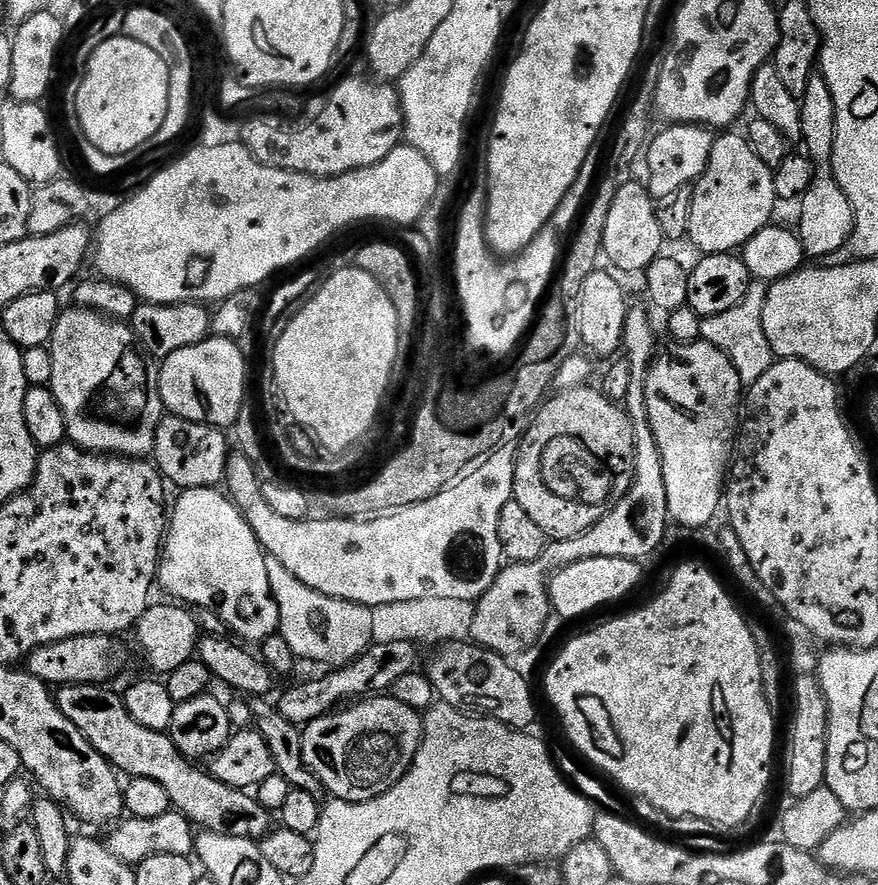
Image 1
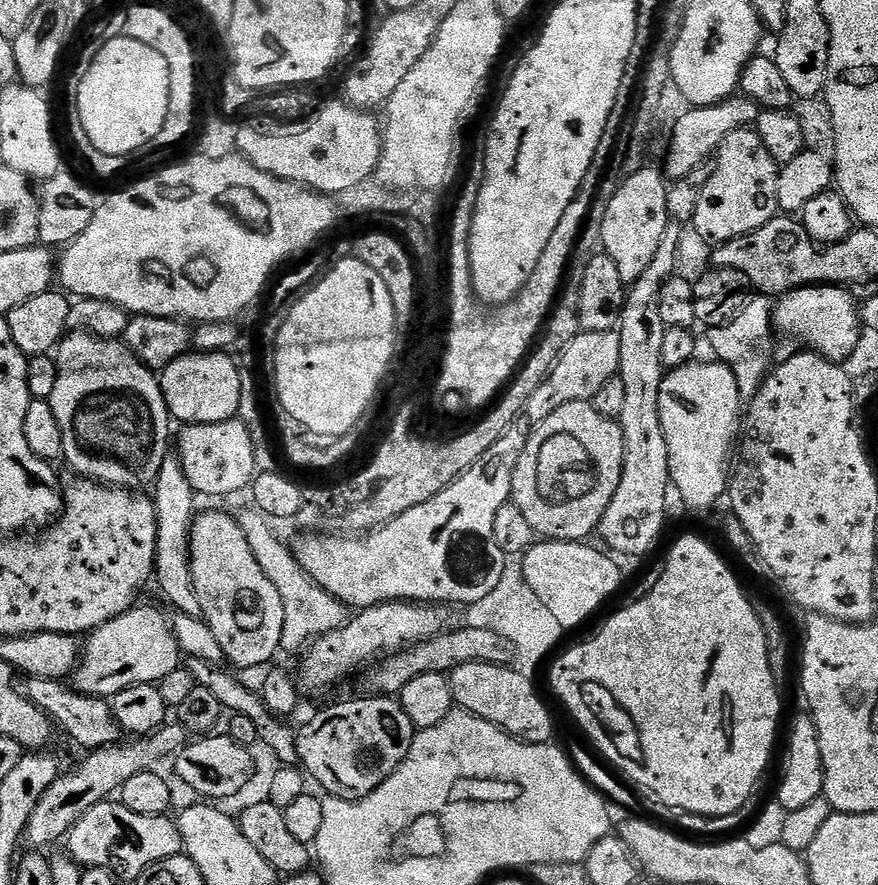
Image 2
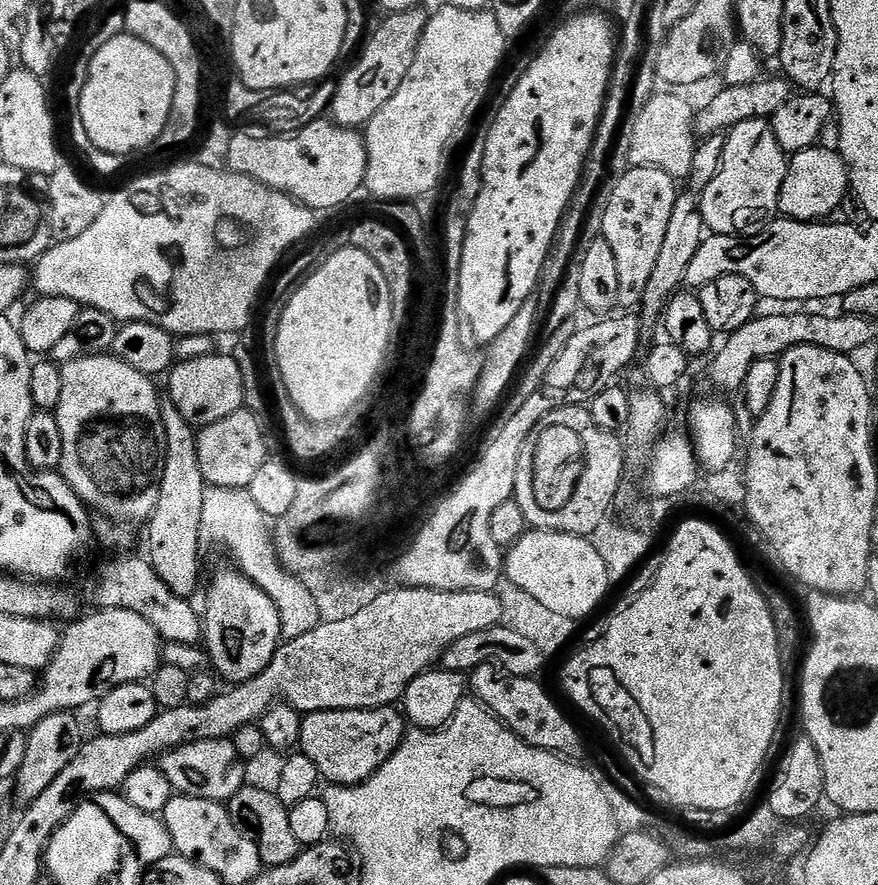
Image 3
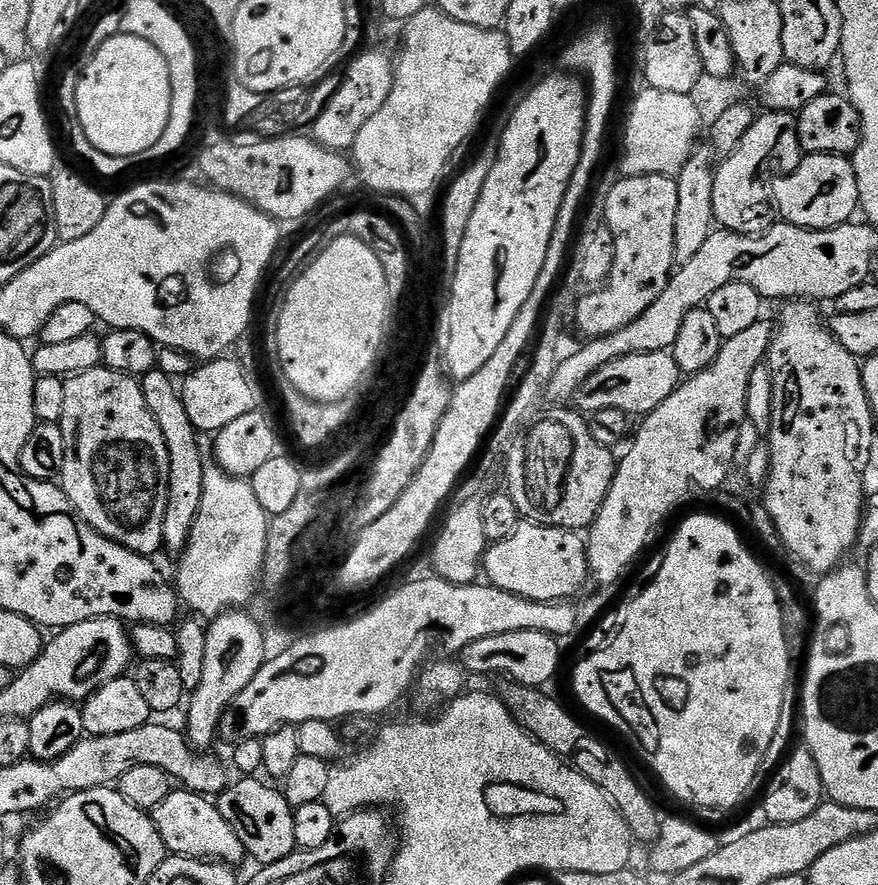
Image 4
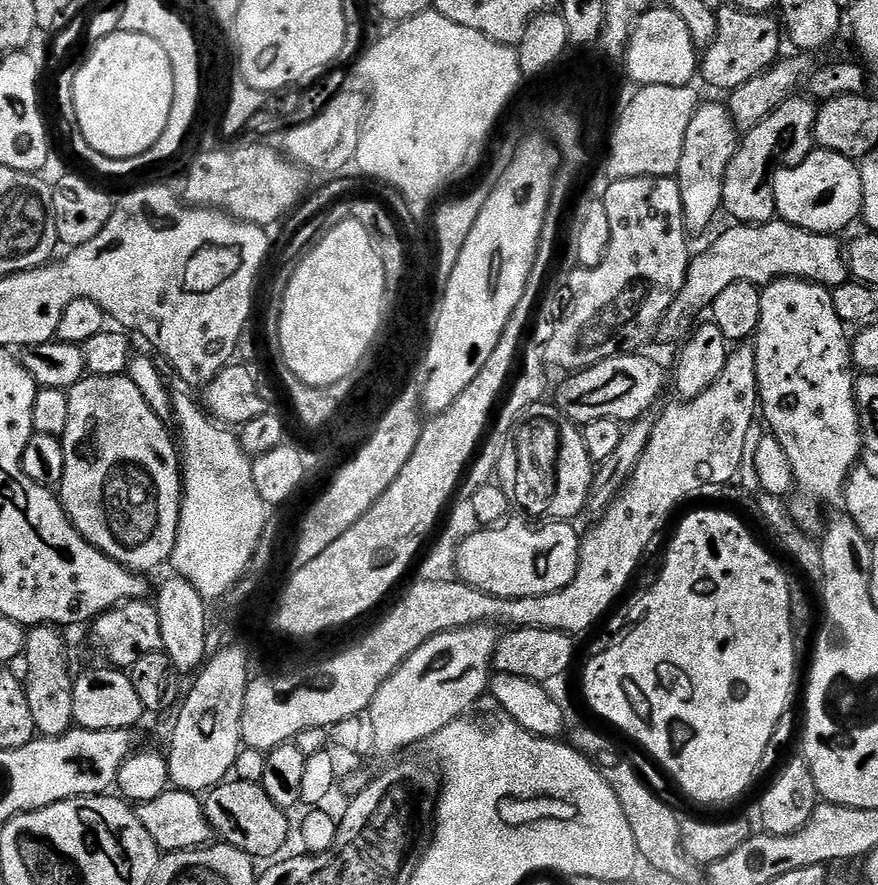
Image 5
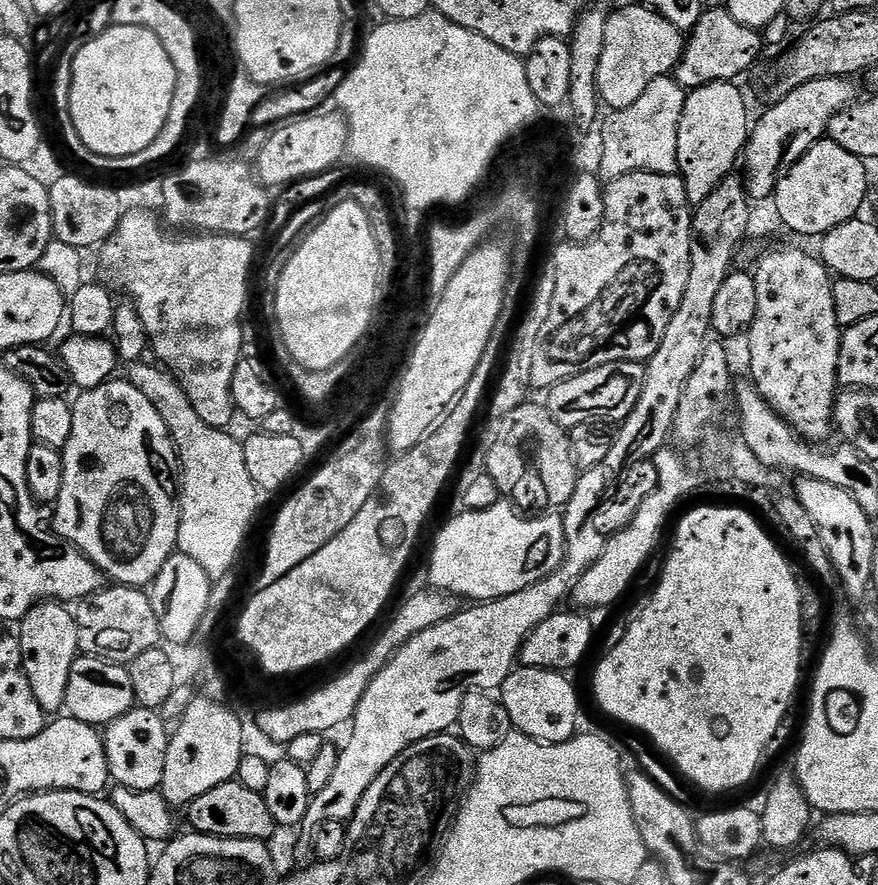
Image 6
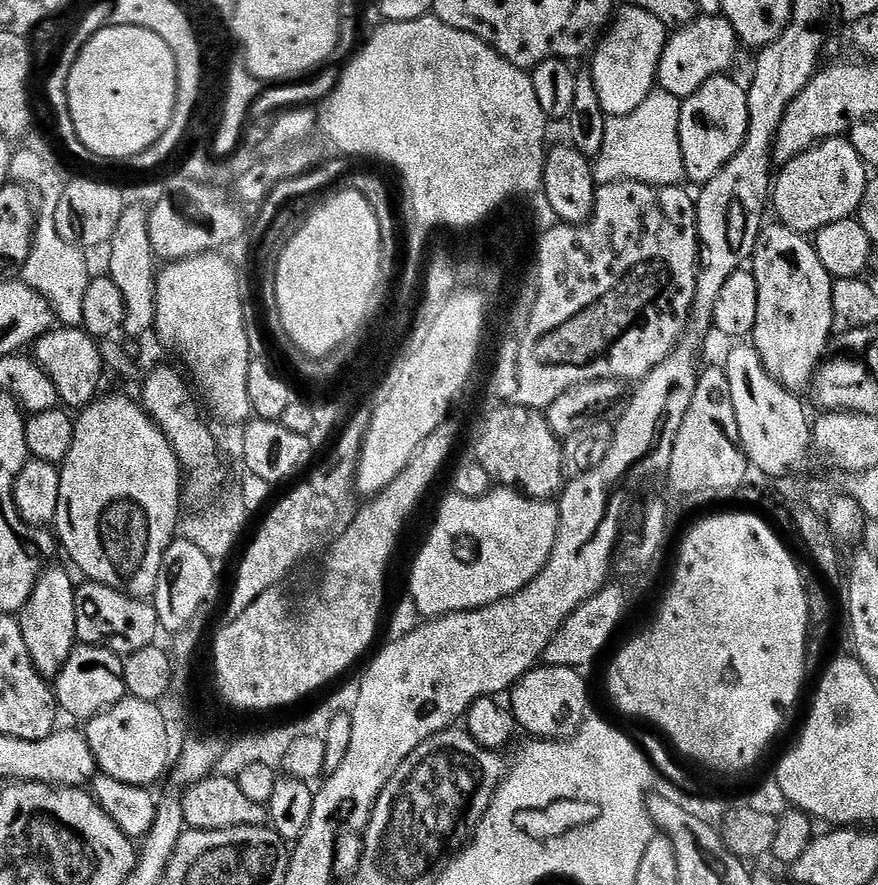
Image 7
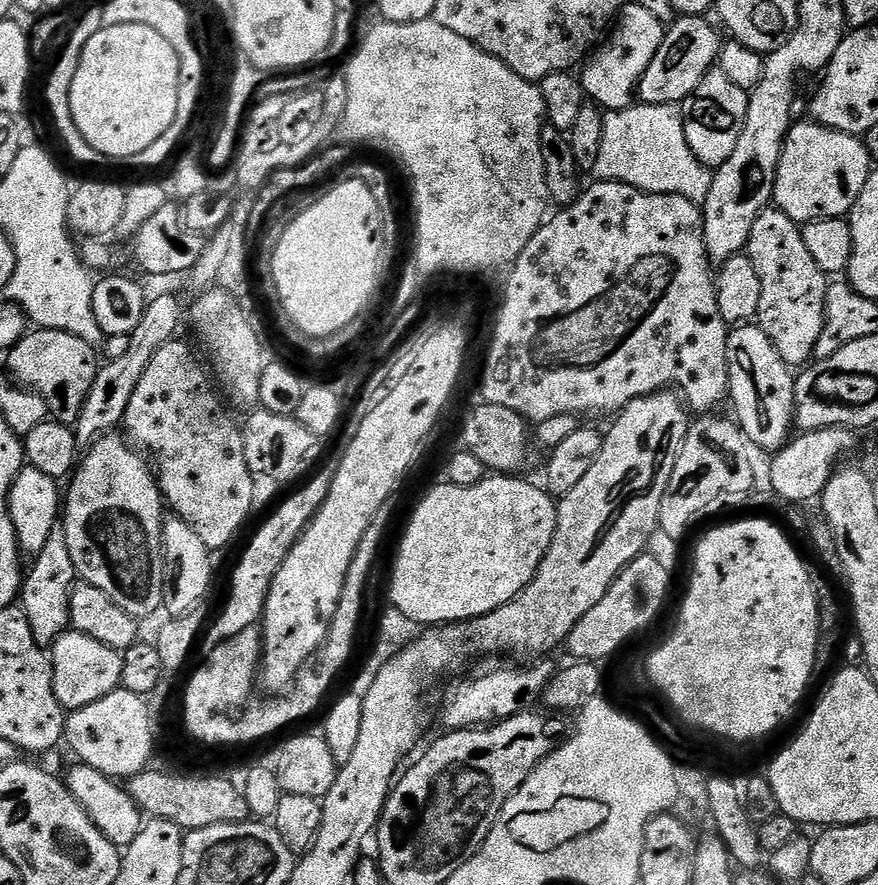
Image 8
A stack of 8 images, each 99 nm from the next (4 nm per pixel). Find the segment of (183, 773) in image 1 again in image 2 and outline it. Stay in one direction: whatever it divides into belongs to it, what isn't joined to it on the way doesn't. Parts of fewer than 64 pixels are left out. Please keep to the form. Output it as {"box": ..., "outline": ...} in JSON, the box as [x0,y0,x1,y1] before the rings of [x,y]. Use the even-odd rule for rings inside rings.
{"box":[22,677,122,750],"outline":[[[27,677],[23,681],[22,691],[24,697],[34,702],[40,710],[50,717],[53,725],[60,728],[83,750],[104,748],[107,744],[115,744],[121,739],[122,729],[116,721],[116,715],[111,703],[103,696],[87,696],[72,686],[66,686],[63,680],[50,678]]]}

